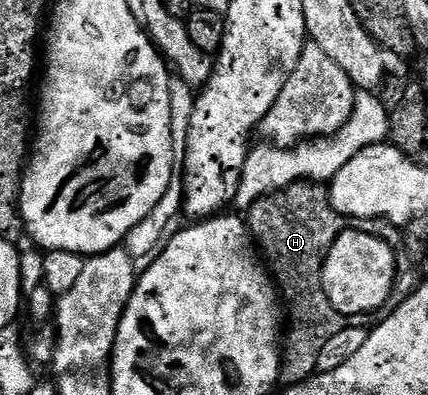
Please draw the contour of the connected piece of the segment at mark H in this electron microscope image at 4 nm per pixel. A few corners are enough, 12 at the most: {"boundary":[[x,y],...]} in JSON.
{"boundary":[[299,181],[247,210],[267,264],[324,265],[346,229],[329,190]]}

